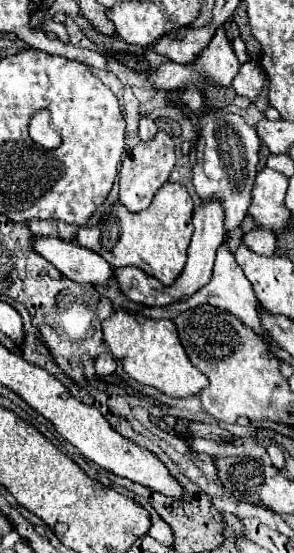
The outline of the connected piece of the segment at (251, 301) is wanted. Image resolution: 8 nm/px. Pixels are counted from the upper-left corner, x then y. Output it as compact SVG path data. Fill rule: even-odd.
M224 243L224 245L218 249L218 253L216 253L214 273L212 273L210 283L206 283L204 287L200 287L200 289L198 289L188 301L180 301L180 303L166 305L166 307L146 307L146 309L142 311L142 315L152 317L152 319L162 319L162 317L164 317L164 319L174 319L178 313L186 311L188 307L198 307L198 305L204 305L204 303L234 313L236 317L240 317L242 323L246 323L248 327L252 327L252 329L258 331L260 335L266 335L266 331L260 327L260 317L258 317L258 311L256 311L256 307L258 307L258 299L256 299L256 295L254 295L254 291L252 291L248 279L244 277L242 269L240 269L238 263L234 261L234 255L228 251L226 243Z

